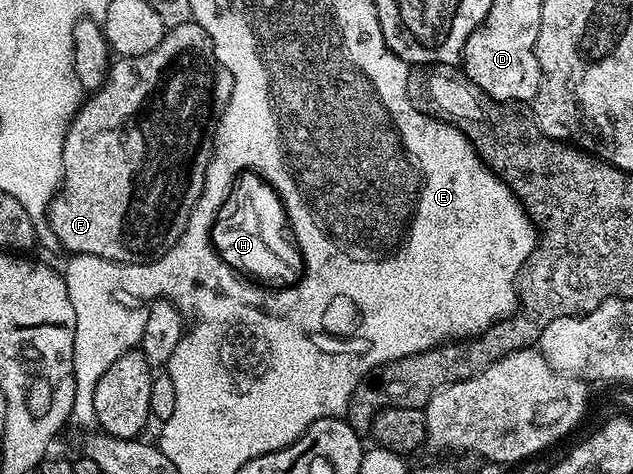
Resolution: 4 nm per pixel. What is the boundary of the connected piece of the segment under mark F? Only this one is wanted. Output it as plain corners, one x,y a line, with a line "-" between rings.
195,21
165,30
162,41
158,41
158,45
150,49
150,53
117,58
109,66
104,82
80,103
64,133
64,148
62,149
64,182
62,190
52,200
46,212
46,218
52,222
52,231
56,234
57,241
68,251
77,251
80,255
93,255
94,258
104,263
150,263
177,246
188,224
190,213
204,188
206,169
214,154
216,130
222,113
228,108
231,96
230,73
218,61
214,53
214,45
206,29
202,29
202,25
198,25

